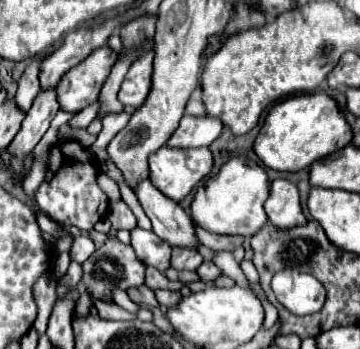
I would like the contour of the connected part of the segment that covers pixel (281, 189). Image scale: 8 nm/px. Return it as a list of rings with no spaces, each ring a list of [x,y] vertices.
[[[278,178],[272,182],[270,198],[266,200],[264,208],[266,208],[268,220],[278,228],[294,228],[306,222],[306,216],[300,206],[298,188],[284,178]]]

